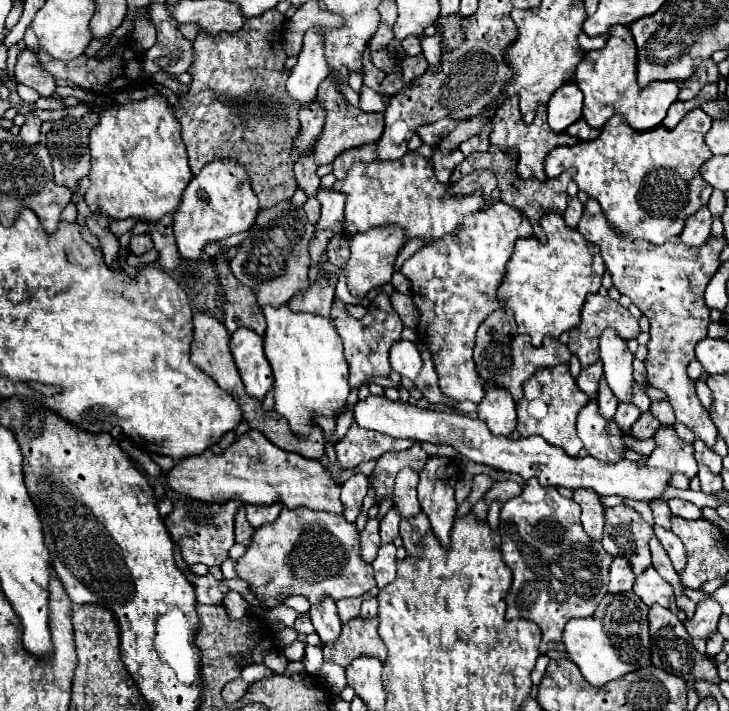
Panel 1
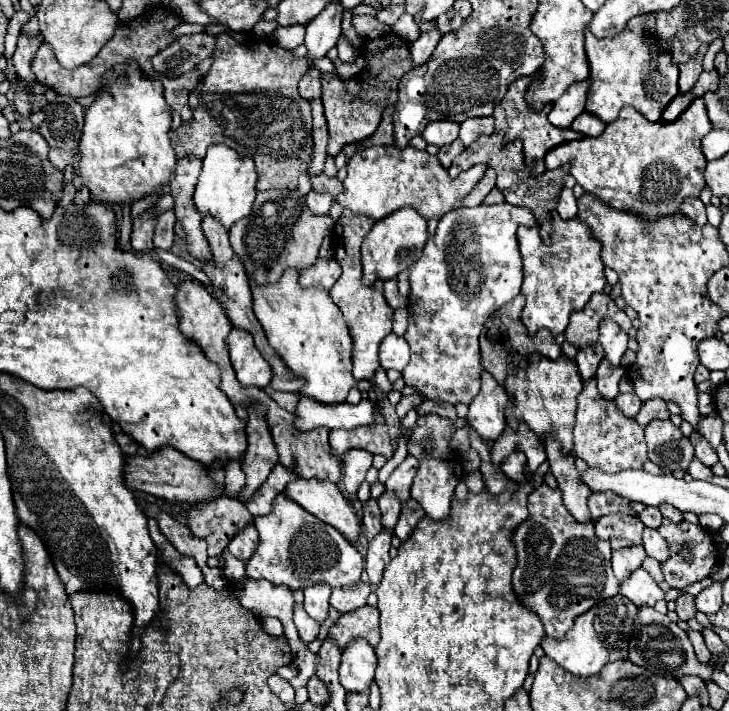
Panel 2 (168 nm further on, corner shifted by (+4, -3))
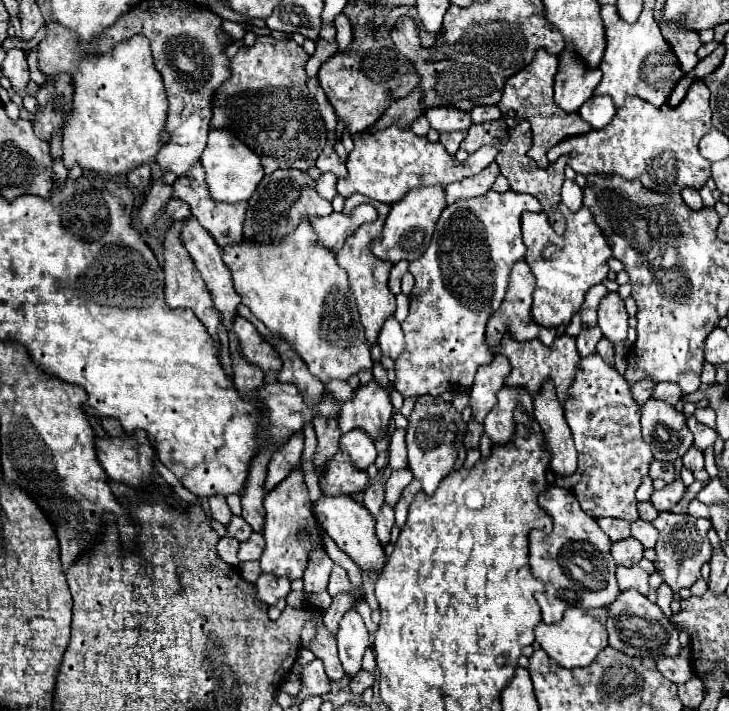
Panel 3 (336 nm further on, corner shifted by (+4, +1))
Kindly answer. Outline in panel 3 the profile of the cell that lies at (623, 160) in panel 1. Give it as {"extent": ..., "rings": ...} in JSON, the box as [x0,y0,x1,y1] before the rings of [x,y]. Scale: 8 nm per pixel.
{"extent":[548,80,712,194],"rings":[[[696,80],[686,98],[682,100],[680,106],[670,108],[668,104],[664,104],[662,108],[654,108],[652,104],[644,102],[642,98],[634,98],[634,96],[626,96],[626,102],[622,108],[616,110],[612,122],[600,130],[590,130],[586,134],[562,140],[560,144],[552,146],[548,150],[548,160],[556,162],[562,154],[568,156],[568,166],[582,176],[590,176],[590,174],[600,174],[600,176],[620,176],[624,180],[634,180],[638,178],[644,188],[650,188],[652,192],[658,194],[676,194],[682,192],[686,186],[700,190],[706,180],[710,178],[710,162],[704,160],[698,152],[698,142],[700,138],[712,130],[712,112],[710,112],[710,90],[706,88],[706,84],[702,80]]]}

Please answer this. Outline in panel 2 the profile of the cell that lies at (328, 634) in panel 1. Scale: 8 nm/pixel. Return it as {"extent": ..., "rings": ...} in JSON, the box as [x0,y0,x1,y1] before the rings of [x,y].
{"extent":[304,584,330,622],"rings":[[[312,584],[304,588],[304,610],[310,618],[324,622],[328,616],[328,598],[330,598],[330,586],[328,584]]]}

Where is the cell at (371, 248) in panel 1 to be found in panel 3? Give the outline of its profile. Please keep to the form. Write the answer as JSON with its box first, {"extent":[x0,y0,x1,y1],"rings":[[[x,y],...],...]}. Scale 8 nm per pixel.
{"extent":[370,188,446,262],"rings":[[[414,188],[412,192],[408,192],[404,196],[404,200],[396,202],[386,218],[386,224],[382,228],[382,234],[372,240],[370,244],[370,250],[374,256],[378,256],[380,260],[386,260],[386,262],[400,262],[400,260],[416,260],[422,256],[422,252],[426,252],[428,248],[428,242],[432,240],[432,232],[434,232],[434,226],[438,222],[438,216],[440,212],[446,208],[444,204],[444,188]]]}

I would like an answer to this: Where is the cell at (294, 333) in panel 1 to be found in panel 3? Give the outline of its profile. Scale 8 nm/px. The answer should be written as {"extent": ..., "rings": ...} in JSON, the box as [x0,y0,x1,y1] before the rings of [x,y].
{"extent":[222,222,372,384],"rings":[[[302,222],[292,234],[284,236],[280,244],[266,248],[240,242],[224,248],[222,258],[232,272],[242,304],[246,304],[270,332],[280,334],[322,384],[328,384],[332,378],[348,380],[372,368],[346,272],[338,266],[332,252],[316,244],[310,222]]]}

